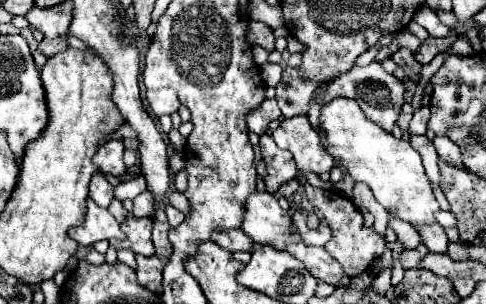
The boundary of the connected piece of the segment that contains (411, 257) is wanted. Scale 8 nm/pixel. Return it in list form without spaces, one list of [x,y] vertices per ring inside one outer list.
[[[420,245],[420,247],[414,249],[414,251],[402,253],[402,267],[404,267],[404,269],[414,269],[414,267],[418,265],[418,261],[424,257],[426,251],[428,251],[428,249],[426,249],[424,245]]]

